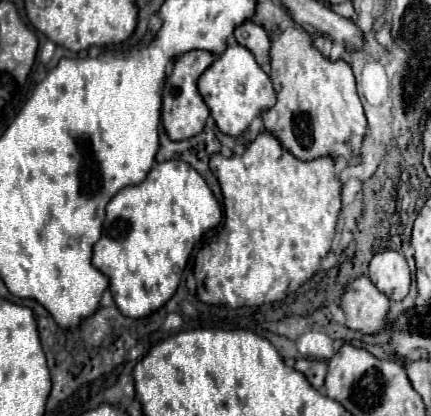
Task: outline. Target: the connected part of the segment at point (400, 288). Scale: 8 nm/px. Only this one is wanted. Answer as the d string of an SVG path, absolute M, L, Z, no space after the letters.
M396 250L376 252L370 260L368 278L390 300L402 300L408 294L412 282L406 258Z

